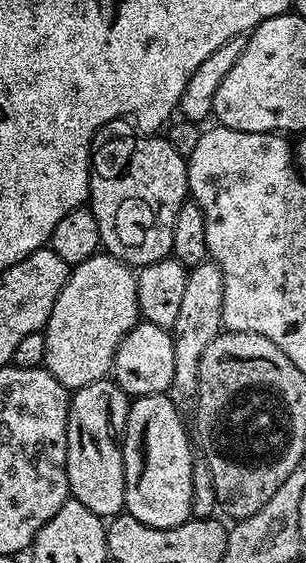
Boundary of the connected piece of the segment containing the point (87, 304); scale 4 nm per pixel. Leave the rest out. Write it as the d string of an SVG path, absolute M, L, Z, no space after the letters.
M97 254L86 258L86 262L75 265L69 271L66 286L62 286L62 294L58 294L50 310L48 325L43 330L46 338L46 358L43 367L69 390L103 380L111 373L112 363L122 338L140 319L136 272L116 256Z

